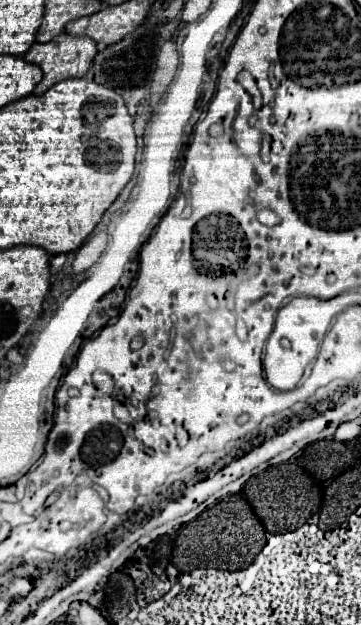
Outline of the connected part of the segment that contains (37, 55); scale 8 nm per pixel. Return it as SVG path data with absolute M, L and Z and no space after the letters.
M59 34L47 44L35 42L23 56L25 62L37 64L43 70L43 80L33 90L35 96L45 94L53 84L67 78L83 78L97 54L91 38Z

